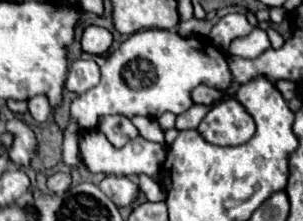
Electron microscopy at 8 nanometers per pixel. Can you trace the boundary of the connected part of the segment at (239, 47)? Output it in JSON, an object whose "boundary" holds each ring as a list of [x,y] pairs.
{"boundary":[[[253,29],[245,39],[235,39],[233,47],[229,47],[229,53],[245,57],[245,59],[255,59],[269,47],[271,47],[271,43],[269,43],[267,33],[263,29]]]}

